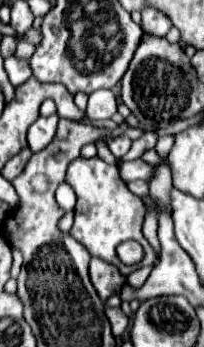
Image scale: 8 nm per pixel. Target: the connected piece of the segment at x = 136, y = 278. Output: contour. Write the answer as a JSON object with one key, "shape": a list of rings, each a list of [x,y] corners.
{"shape":[[[146,266],[146,268],[138,268],[136,272],[132,272],[130,276],[128,276],[128,284],[132,284],[134,288],[138,288],[140,284],[144,284],[144,280],[148,278],[148,274],[152,272],[152,268],[150,266]]]}

